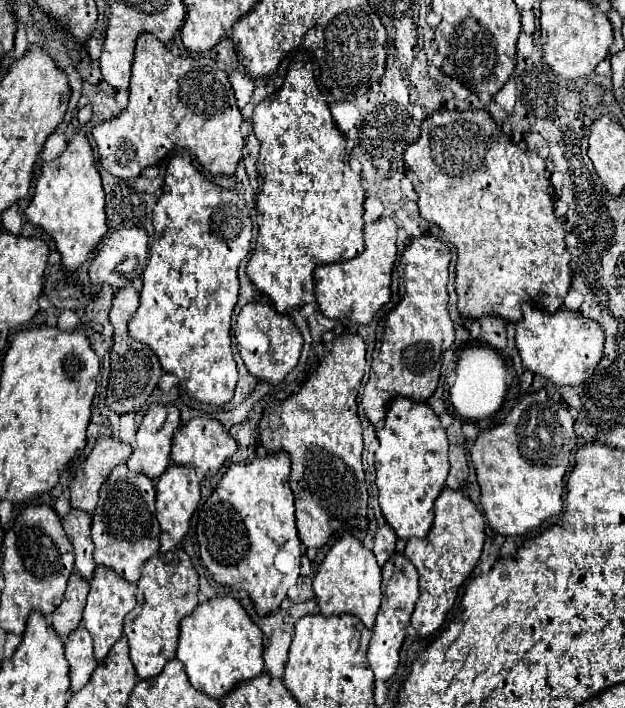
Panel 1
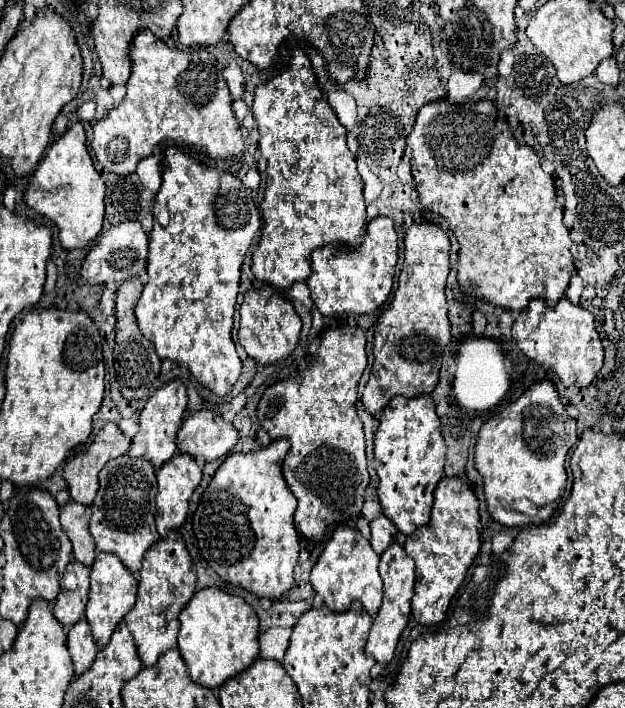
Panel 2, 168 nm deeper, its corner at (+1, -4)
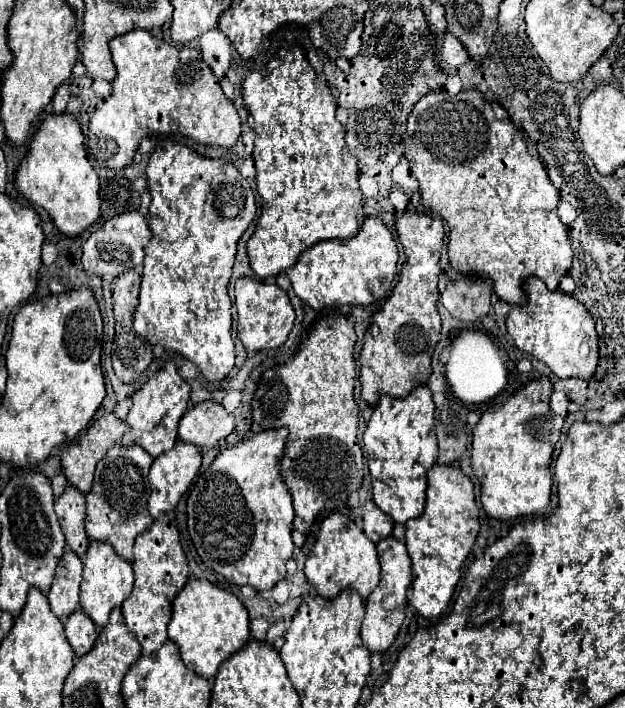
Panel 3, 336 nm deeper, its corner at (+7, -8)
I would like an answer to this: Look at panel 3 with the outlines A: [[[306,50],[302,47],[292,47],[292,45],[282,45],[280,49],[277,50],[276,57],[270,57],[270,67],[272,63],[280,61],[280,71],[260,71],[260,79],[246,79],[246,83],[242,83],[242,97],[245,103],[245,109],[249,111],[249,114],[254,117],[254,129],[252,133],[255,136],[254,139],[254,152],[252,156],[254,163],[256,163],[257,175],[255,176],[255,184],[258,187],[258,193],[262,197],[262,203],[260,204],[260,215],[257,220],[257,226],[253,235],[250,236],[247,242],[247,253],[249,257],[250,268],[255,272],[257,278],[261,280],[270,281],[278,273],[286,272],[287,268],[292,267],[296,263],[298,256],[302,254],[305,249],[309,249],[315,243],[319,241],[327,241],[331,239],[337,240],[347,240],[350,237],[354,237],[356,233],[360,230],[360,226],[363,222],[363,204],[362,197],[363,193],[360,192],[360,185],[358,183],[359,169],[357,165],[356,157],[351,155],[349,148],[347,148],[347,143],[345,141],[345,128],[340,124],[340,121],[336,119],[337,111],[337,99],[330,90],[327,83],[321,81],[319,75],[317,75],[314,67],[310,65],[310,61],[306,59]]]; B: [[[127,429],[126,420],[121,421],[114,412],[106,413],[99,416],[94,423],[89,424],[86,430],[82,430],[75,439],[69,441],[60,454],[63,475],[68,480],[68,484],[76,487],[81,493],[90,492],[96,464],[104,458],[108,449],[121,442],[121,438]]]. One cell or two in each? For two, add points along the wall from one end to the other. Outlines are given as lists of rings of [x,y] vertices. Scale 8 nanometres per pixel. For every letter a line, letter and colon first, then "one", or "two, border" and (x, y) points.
A: one
B: one

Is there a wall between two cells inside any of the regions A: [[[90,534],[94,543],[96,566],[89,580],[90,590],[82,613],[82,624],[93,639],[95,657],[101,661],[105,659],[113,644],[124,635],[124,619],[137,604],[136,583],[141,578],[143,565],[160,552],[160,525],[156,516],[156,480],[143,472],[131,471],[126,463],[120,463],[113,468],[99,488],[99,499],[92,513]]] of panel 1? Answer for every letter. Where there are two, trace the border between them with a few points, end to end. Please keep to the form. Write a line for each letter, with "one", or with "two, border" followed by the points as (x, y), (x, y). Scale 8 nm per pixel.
A: two, border (96, 565), (103, 564), (108, 566), (125, 579), (135, 583)

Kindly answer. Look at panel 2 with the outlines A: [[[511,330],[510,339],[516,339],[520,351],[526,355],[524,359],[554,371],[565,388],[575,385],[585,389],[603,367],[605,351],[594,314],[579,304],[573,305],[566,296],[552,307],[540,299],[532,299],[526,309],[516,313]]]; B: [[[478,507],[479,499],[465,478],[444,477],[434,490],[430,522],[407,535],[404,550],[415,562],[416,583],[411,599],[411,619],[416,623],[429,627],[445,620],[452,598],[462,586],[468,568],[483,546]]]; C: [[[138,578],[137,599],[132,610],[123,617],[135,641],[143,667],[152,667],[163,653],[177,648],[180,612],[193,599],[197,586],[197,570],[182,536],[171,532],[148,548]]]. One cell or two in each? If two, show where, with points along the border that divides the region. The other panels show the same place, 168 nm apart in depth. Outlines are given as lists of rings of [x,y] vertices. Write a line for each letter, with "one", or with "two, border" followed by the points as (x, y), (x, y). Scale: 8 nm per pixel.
A: one
B: one
C: one

